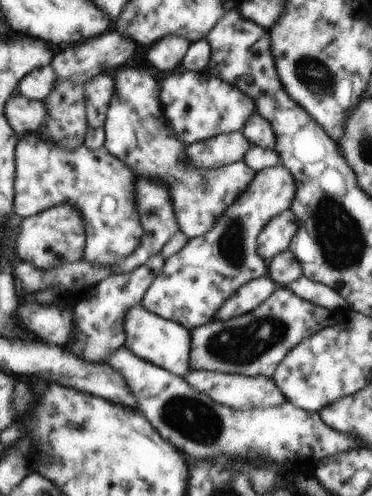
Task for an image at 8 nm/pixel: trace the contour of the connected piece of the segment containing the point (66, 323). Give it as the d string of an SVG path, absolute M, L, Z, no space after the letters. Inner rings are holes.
M23 304L19 308L21 324L41 336L45 342L65 346L73 328L73 312L61 306L37 306L37 304Z

